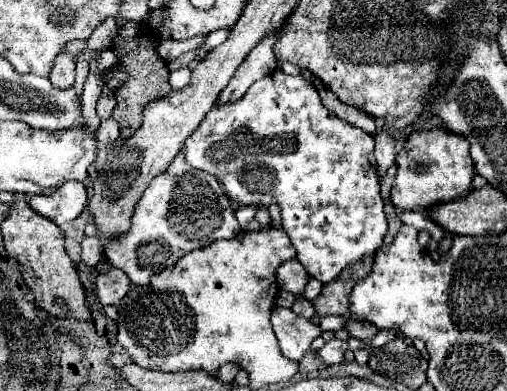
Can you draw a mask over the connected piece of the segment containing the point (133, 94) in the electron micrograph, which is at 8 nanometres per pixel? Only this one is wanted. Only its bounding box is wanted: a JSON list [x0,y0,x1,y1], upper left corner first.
[113,28,171,138]

